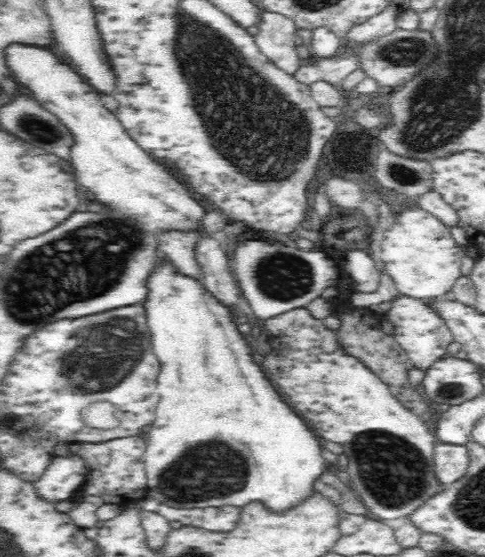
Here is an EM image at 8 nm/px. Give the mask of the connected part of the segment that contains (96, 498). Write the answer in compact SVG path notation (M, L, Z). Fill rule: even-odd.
M139 433L113 438L101 443L72 443L73 451L80 451L87 458L89 473L87 473L85 487L75 491L73 495L65 497L75 503L75 507L68 513L78 526L83 528L95 527L99 520L95 510L103 503L124 504L136 502L146 495L147 479L145 479L144 454L145 442Z

